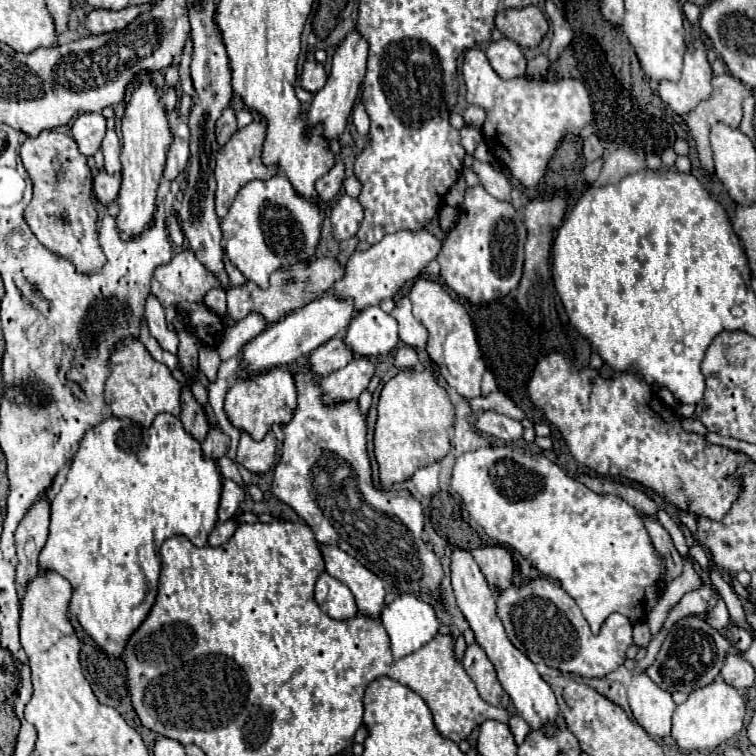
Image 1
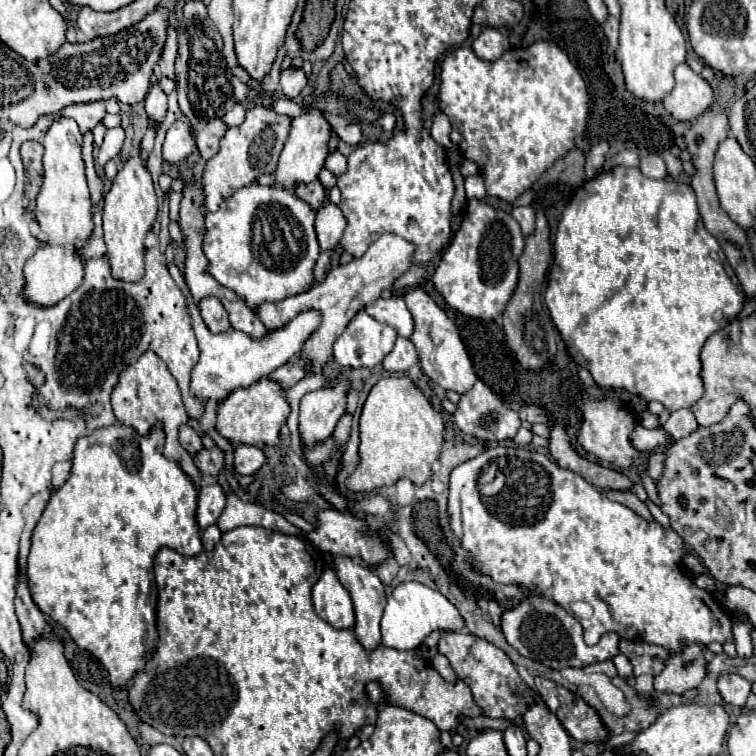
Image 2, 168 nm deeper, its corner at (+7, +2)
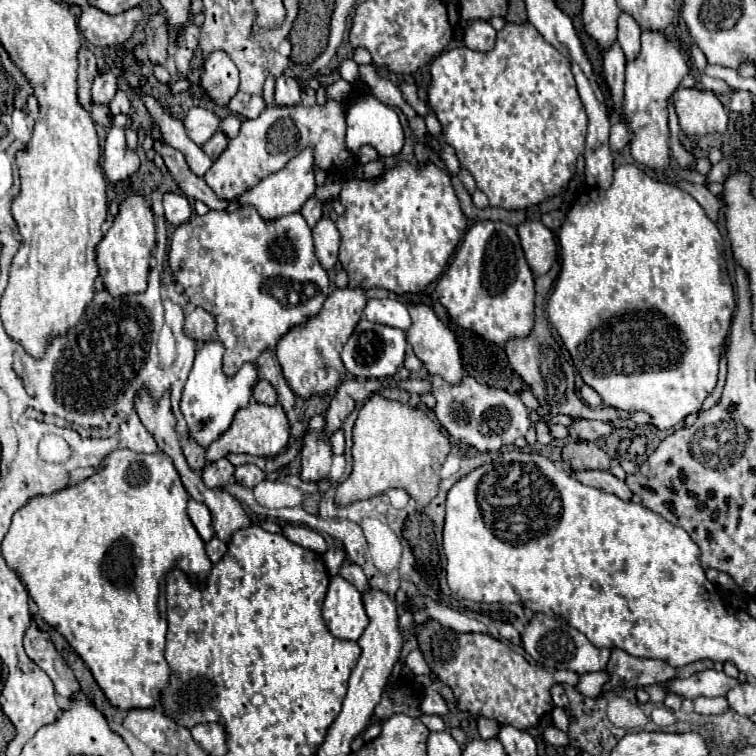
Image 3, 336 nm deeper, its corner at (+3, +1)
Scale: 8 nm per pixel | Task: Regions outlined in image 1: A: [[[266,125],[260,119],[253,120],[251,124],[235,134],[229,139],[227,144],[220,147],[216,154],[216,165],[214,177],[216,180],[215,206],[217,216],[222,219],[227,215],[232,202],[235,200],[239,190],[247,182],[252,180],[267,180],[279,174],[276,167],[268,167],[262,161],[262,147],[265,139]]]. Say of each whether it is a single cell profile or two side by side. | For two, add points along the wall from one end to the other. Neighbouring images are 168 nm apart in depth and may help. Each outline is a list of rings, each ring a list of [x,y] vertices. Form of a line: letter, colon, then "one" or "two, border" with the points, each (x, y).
A: one

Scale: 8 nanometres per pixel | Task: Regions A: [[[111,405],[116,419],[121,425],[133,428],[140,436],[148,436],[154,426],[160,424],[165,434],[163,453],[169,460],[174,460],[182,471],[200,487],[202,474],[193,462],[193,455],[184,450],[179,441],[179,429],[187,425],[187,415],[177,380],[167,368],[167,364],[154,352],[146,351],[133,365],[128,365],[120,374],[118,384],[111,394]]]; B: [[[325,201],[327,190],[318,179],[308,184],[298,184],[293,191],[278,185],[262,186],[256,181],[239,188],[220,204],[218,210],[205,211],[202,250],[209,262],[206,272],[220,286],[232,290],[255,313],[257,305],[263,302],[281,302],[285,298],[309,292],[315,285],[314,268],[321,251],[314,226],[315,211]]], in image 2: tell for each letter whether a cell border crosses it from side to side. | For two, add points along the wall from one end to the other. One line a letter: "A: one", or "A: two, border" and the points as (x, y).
A: one
B: two, border (292, 193), (295, 193), (314, 211)

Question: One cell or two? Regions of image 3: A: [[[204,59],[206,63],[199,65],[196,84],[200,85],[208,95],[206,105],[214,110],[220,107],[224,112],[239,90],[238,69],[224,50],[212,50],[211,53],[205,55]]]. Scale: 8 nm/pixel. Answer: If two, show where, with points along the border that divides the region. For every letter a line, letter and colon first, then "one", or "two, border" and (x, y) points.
A: one

